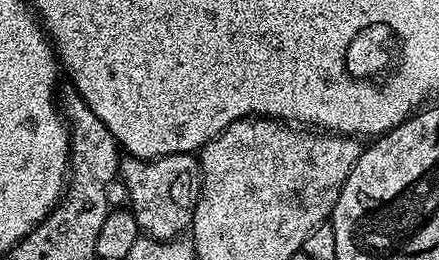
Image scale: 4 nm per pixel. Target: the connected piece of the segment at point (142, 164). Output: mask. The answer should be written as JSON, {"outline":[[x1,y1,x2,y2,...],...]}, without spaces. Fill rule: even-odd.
{"outline":[[165,154,159,158,123,157,120,182,130,193,129,209,145,237,157,242,171,242,191,229,198,193,202,190,200,162,194,154]]}

